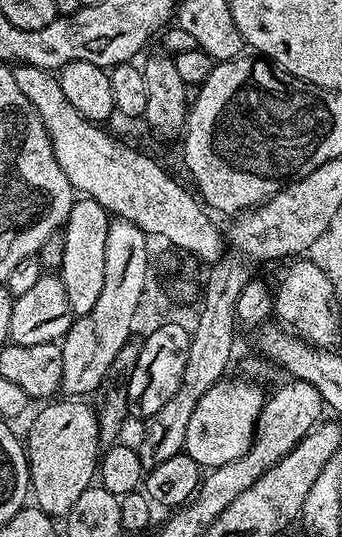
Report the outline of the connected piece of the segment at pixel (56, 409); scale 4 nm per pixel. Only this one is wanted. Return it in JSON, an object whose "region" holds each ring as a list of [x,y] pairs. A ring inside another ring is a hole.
{"region":[[[59,397],[40,407],[43,408],[36,413],[27,439],[25,435],[27,466],[31,469],[29,495],[34,506],[45,514],[66,517],[77,505],[77,497],[97,479],[101,444],[95,408],[79,397]]]}

